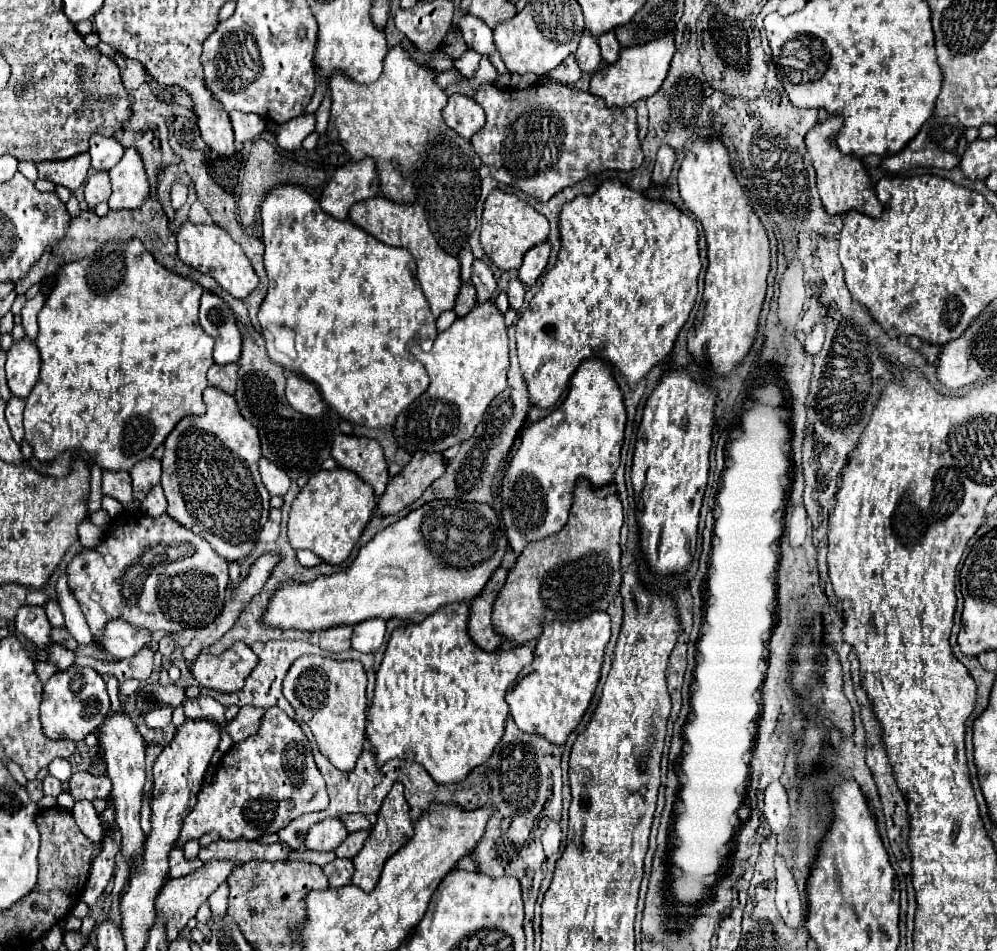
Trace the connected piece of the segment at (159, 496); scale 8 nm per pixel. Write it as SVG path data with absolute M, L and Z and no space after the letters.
M158 484L158 486L154 486L154 488L150 490L150 494L146 496L146 500L142 502L142 512L144 512L144 514L150 514L152 518L156 518L156 516L160 516L160 514L166 512L166 506L168 506L166 494L164 494L162 486Z

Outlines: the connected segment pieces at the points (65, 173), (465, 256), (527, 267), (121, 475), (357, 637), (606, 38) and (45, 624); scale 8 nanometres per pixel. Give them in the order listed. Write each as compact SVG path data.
M78 154L58 162L42 162L38 164L38 172L40 172L40 178L46 178L58 186L76 190L90 176L90 154Z
M468 246L466 250L462 250L462 254L458 254L458 260L460 260L460 264L462 264L462 282L468 282L468 280L470 280L470 268L472 268L472 260L474 260L470 246Z
M544 242L544 244L538 244L538 246L534 246L532 250L528 250L524 254L524 262L522 262L520 270L518 270L518 278L526 286L534 286L536 284L538 276L544 272L544 268L548 264L550 250L552 250L552 246L548 242Z
M104 472L102 474L102 492L106 496L116 498L118 502L124 504L124 508L128 510L132 502L132 482L130 482L130 474L128 472Z
M380 618L360 622L358 626L354 626L352 648L358 652L374 654L384 642L384 632L386 632L386 626L384 626L384 620Z
M614 32L602 34L602 38L598 38L598 44L600 44L600 50L602 50L602 58L608 64L614 64L620 58L620 44L618 44Z
M22 606L16 614L14 626L22 636L26 636L36 646L38 658L42 660L40 652L42 652L44 646L50 646L48 634L50 634L50 628L52 628L48 618L46 618L44 608L42 606Z

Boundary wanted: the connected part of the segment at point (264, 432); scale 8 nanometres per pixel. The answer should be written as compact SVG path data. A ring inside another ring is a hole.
M202 280L200 284L206 290L210 290L212 294L218 294L234 310L238 328L242 330L242 358L238 360L240 372L238 372L238 390L236 390L234 398L238 402L238 410L242 412L242 416L258 428L260 442L262 442L262 456L266 456L278 468L288 472L288 476L292 480L296 480L308 472L318 472L322 462L326 458L330 458L332 438L334 438L330 424L326 422L326 418L320 418L320 424L318 424L318 418L304 418L302 414L292 410L292 406L286 402L286 396L284 396L286 372L282 366L274 364L268 358L264 338L258 332L254 332L254 338L252 338L250 318L248 318L248 310L244 306L244 302L226 294L214 280Z

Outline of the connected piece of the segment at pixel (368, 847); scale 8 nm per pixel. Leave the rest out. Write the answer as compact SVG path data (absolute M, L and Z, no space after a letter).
M396 782L392 786L392 790L388 792L380 812L378 812L378 822L372 826L370 830L370 838L366 840L364 848L356 854L356 858L352 860L354 862L354 878L352 878L352 884L360 887L366 893L371 892L380 878L380 872L382 872L382 866L384 862L394 854L398 852L398 848L402 848L402 844L406 844L408 840L412 838L412 820L410 820L410 806L404 798L404 786L400 782Z

